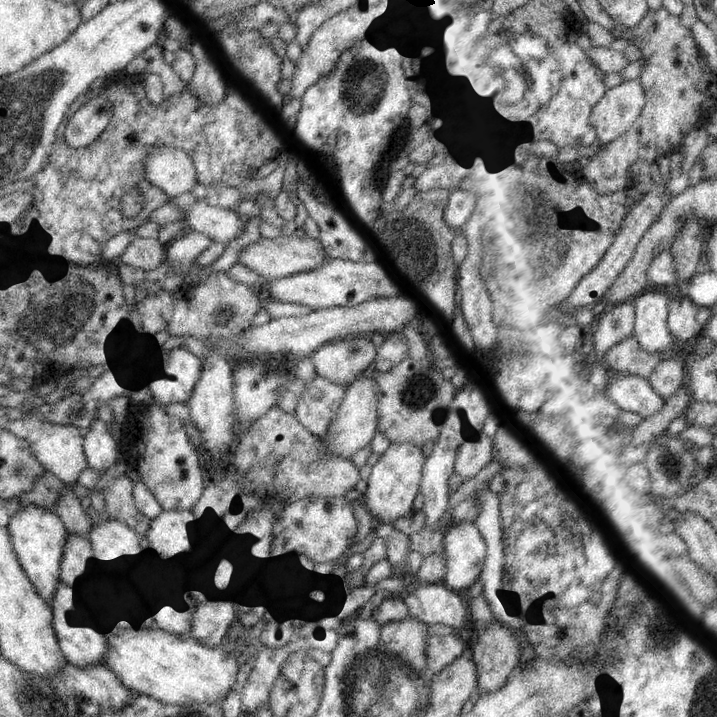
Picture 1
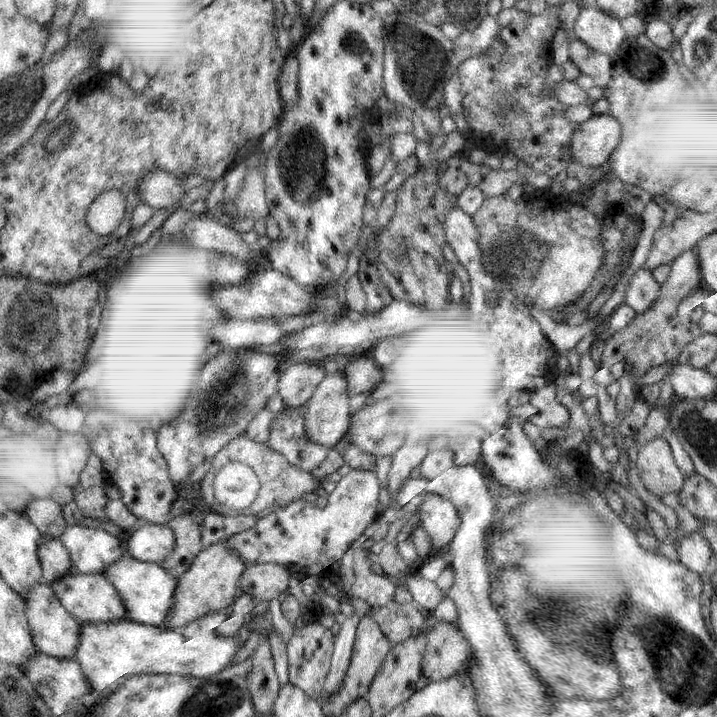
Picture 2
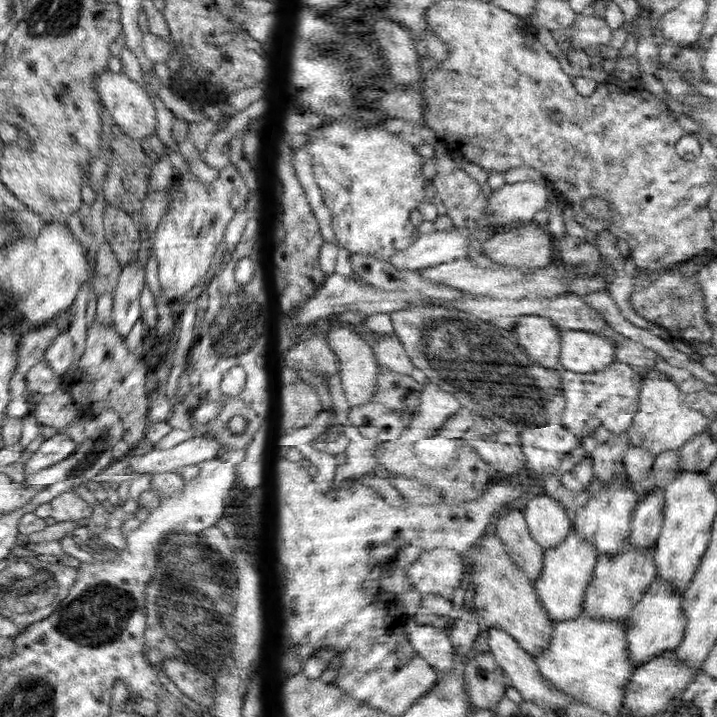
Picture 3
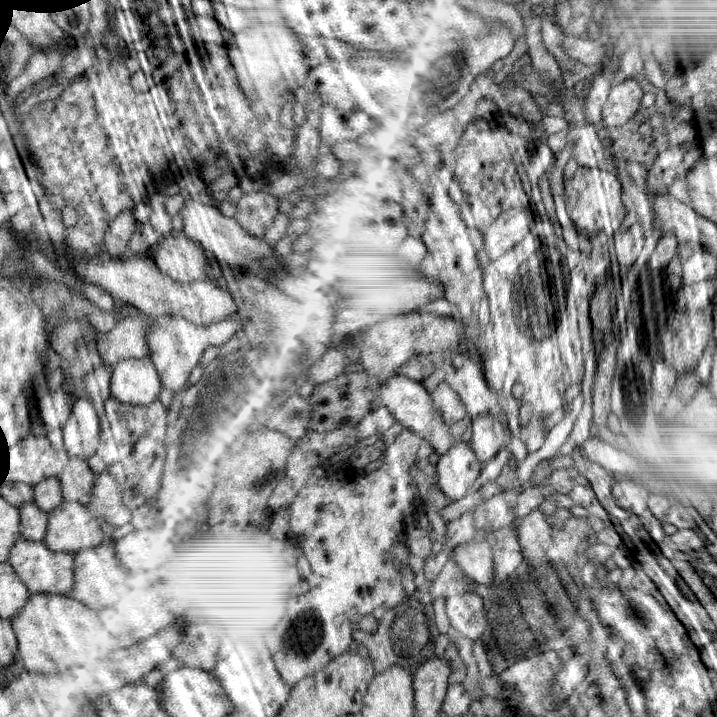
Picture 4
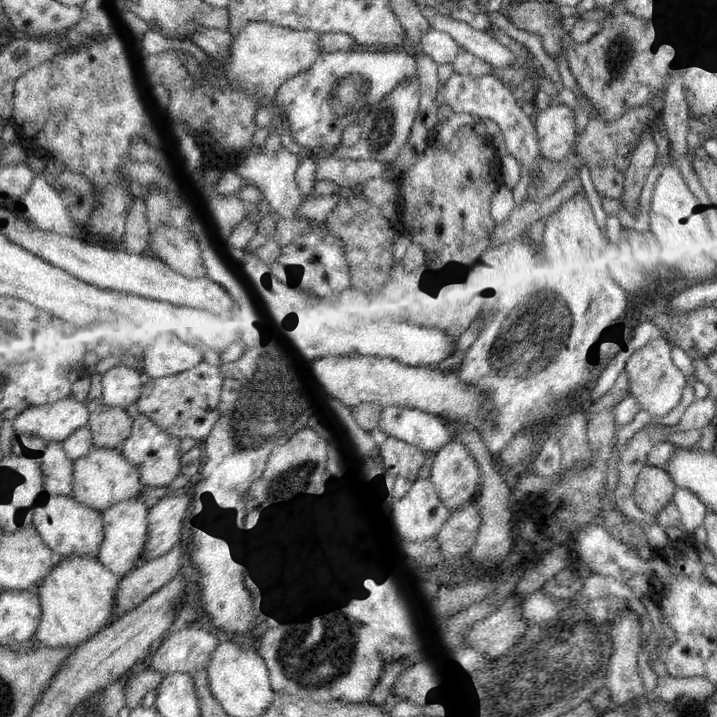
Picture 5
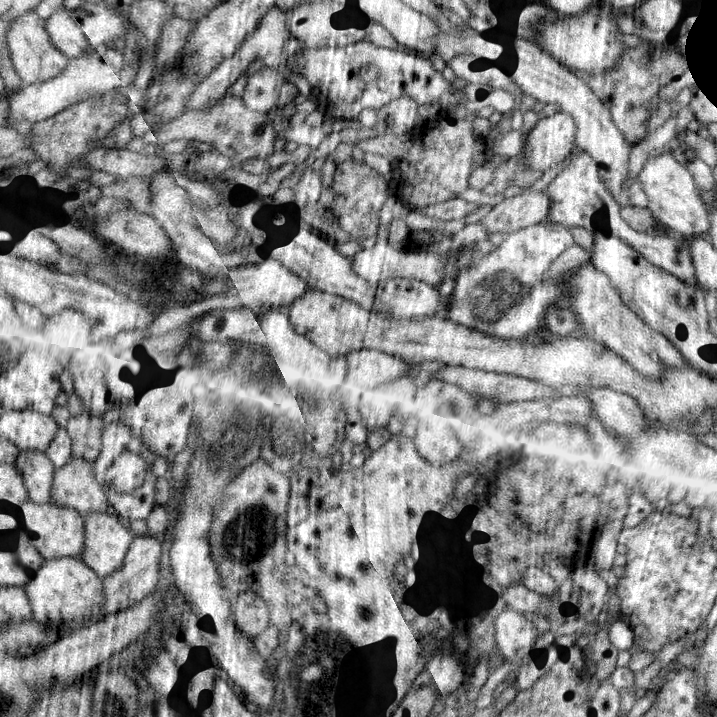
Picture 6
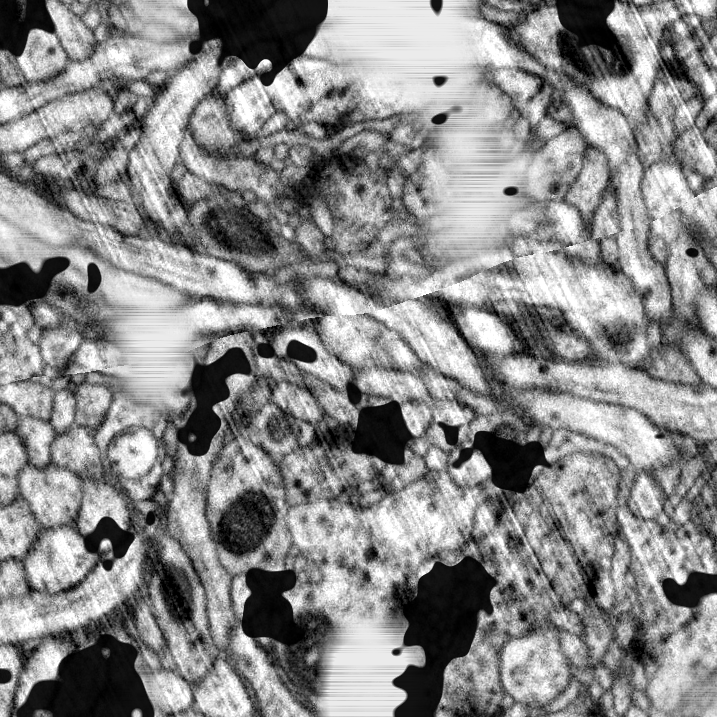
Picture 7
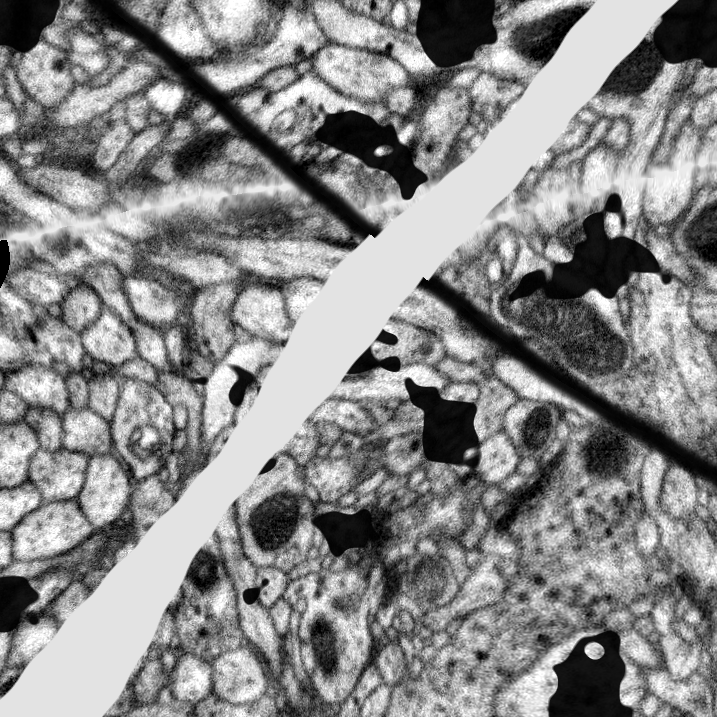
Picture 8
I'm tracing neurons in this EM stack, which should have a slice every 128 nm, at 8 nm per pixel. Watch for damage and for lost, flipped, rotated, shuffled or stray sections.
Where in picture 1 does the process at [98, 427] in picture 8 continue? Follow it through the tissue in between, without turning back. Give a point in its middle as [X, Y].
[117, 547]

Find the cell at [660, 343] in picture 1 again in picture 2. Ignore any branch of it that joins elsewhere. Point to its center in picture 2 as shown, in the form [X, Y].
[643, 291]

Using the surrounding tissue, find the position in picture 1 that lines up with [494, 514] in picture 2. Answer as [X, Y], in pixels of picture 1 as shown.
[515, 525]

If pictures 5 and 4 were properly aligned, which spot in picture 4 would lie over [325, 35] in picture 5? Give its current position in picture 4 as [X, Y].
[350, 39]

